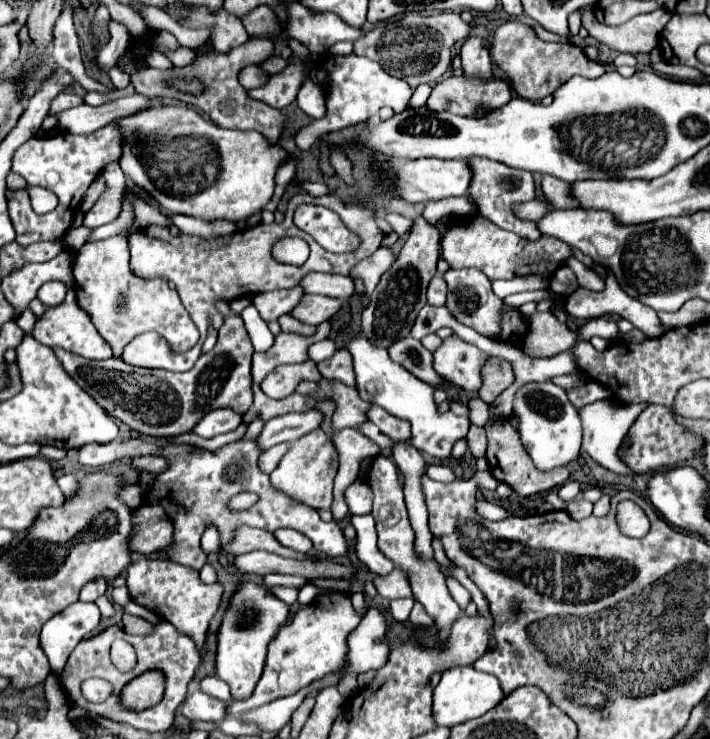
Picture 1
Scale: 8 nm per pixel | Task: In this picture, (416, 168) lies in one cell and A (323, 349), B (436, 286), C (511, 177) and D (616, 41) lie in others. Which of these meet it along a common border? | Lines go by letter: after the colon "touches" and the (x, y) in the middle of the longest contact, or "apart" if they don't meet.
A: apart
B: apart
C: touches (471, 175)
D: apart

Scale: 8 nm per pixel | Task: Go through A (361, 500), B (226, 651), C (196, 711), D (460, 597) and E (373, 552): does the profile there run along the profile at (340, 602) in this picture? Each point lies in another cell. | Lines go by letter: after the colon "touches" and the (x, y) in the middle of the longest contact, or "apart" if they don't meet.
A: apart
B: touches (263, 665)
C: touches (227, 709)
D: apart
E: apart

